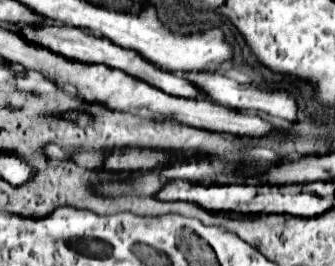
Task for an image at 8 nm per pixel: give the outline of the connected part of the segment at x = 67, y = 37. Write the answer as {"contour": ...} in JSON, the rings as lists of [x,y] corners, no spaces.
{"contour":[[[40,24],[40,26],[24,26],[24,28],[18,28],[18,34],[24,40],[28,40],[30,44],[36,44],[36,46],[42,46],[46,50],[58,52],[60,56],[64,56],[68,60],[82,62],[82,64],[104,64],[104,66],[110,66],[110,68],[118,68],[118,70],[122,70],[126,74],[132,74],[136,78],[144,78],[154,88],[158,88],[158,90],[162,90],[166,94],[172,94],[172,96],[188,96],[188,98],[202,98],[204,96],[200,92],[200,88],[196,88],[196,84],[192,84],[192,82],[188,82],[184,78],[178,78],[172,72],[166,72],[166,70],[150,64],[148,60],[140,58],[138,52],[132,52],[128,48],[118,48],[108,38],[96,38],[92,34],[86,34],[80,28],[74,28],[74,26],[58,26],[58,24],[56,26]]]}

